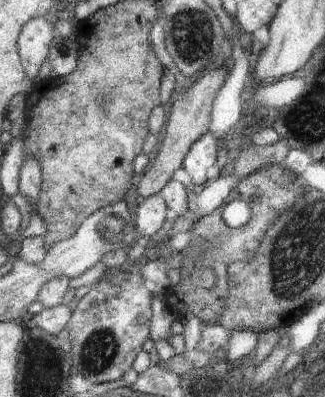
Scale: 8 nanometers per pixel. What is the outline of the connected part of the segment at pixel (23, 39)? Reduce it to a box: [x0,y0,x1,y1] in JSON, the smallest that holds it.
[18,17,57,82]

